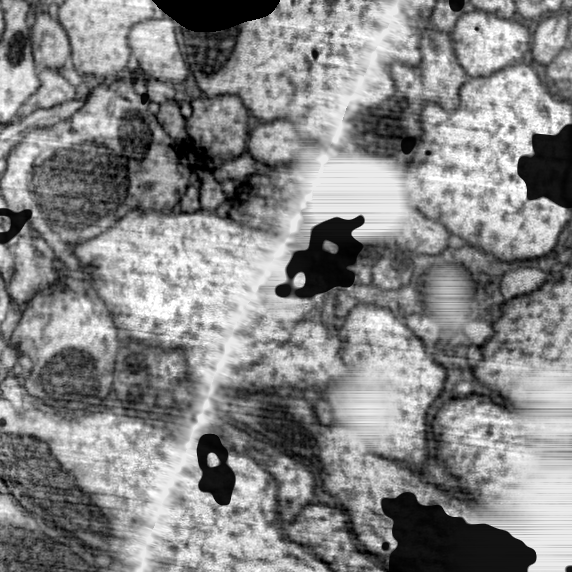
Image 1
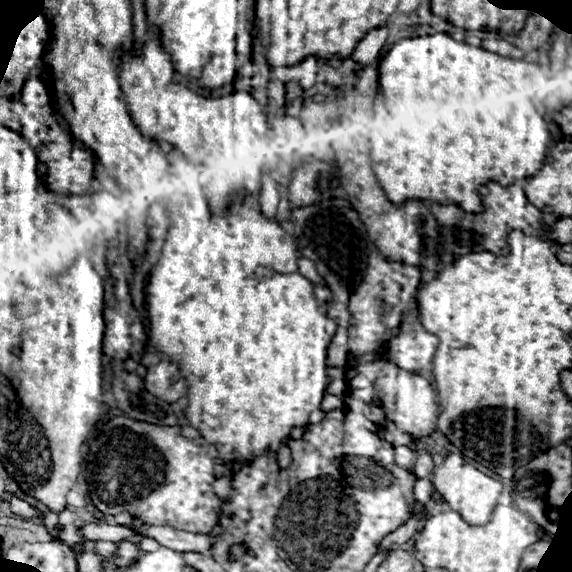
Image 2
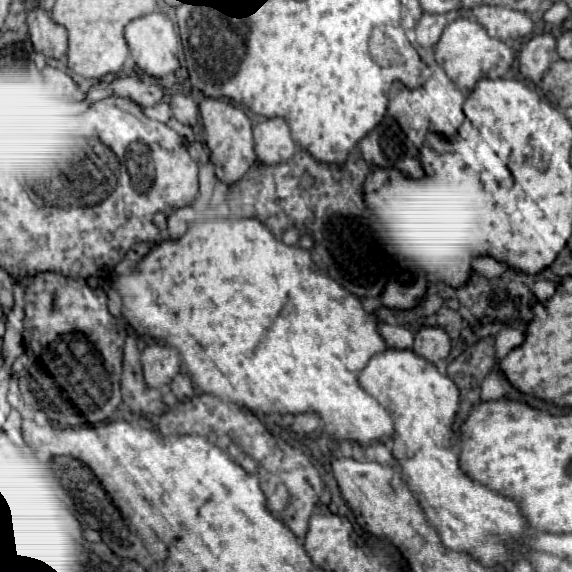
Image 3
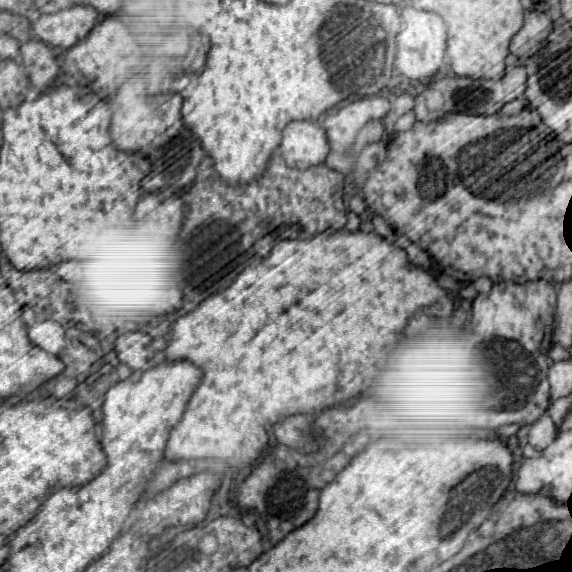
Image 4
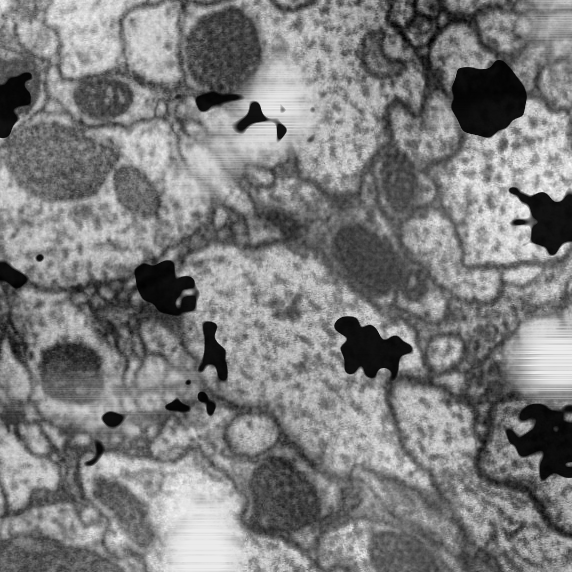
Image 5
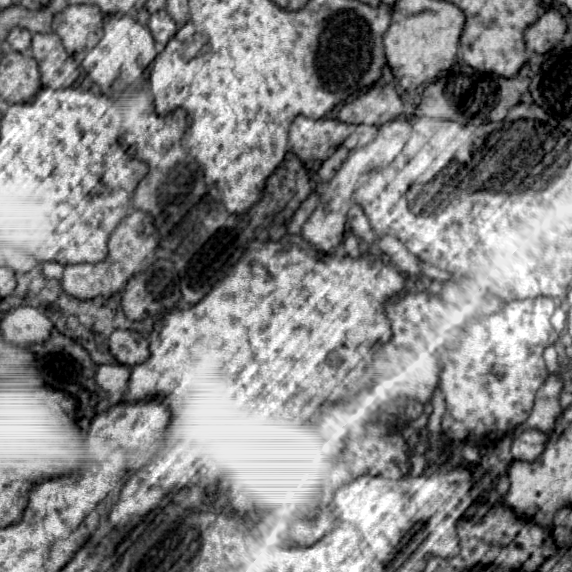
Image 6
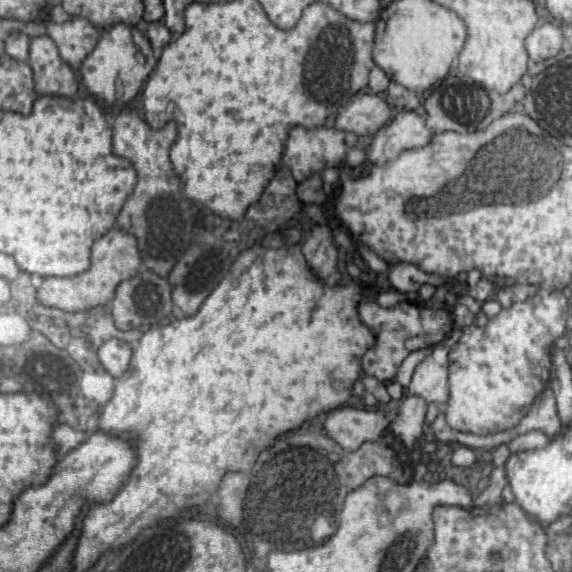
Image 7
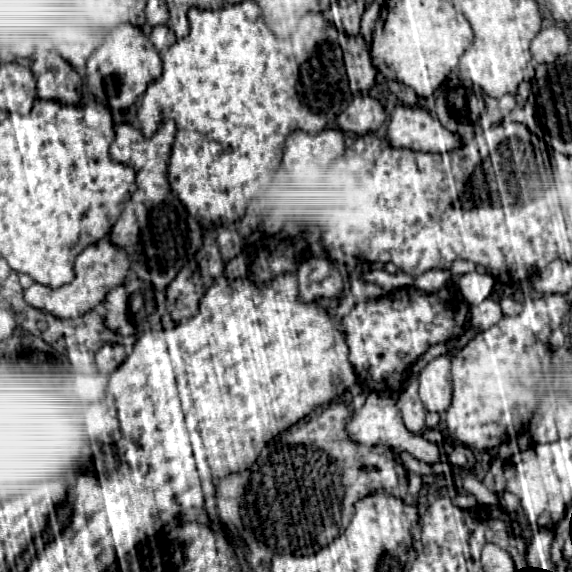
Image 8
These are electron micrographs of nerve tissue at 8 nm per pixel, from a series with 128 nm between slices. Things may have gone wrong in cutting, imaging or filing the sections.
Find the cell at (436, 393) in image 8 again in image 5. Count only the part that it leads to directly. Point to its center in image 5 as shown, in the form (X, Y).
(150, 377)

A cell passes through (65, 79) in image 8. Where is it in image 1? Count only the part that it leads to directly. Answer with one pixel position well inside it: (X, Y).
(551, 37)

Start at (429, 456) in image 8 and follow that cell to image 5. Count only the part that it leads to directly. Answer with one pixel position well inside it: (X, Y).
(252, 433)

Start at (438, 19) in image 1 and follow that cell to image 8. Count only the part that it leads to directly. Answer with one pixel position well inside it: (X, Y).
(162, 38)

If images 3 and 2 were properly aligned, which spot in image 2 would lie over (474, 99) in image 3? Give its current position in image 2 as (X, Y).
(513, 169)

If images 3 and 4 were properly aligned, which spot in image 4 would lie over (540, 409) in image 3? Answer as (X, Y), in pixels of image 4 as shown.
(31, 409)

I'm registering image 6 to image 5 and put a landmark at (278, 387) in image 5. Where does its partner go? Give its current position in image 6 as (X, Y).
(299, 380)

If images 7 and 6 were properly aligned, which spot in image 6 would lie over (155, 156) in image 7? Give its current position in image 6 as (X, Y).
(161, 149)

